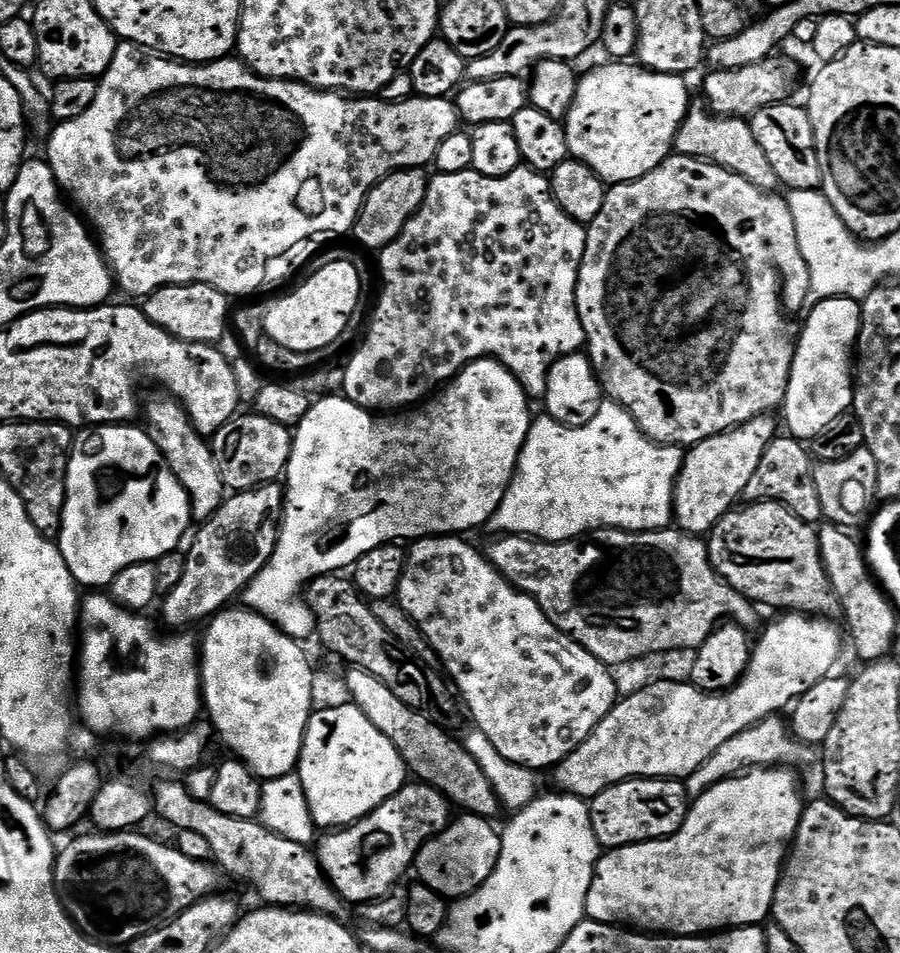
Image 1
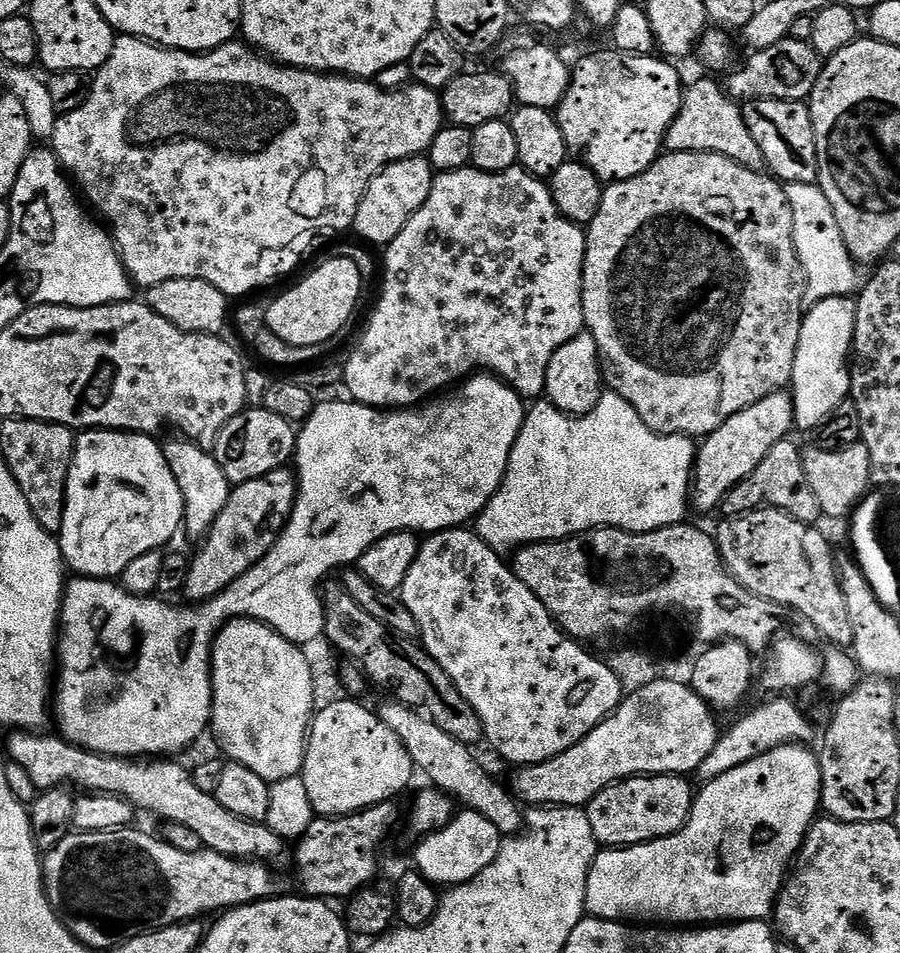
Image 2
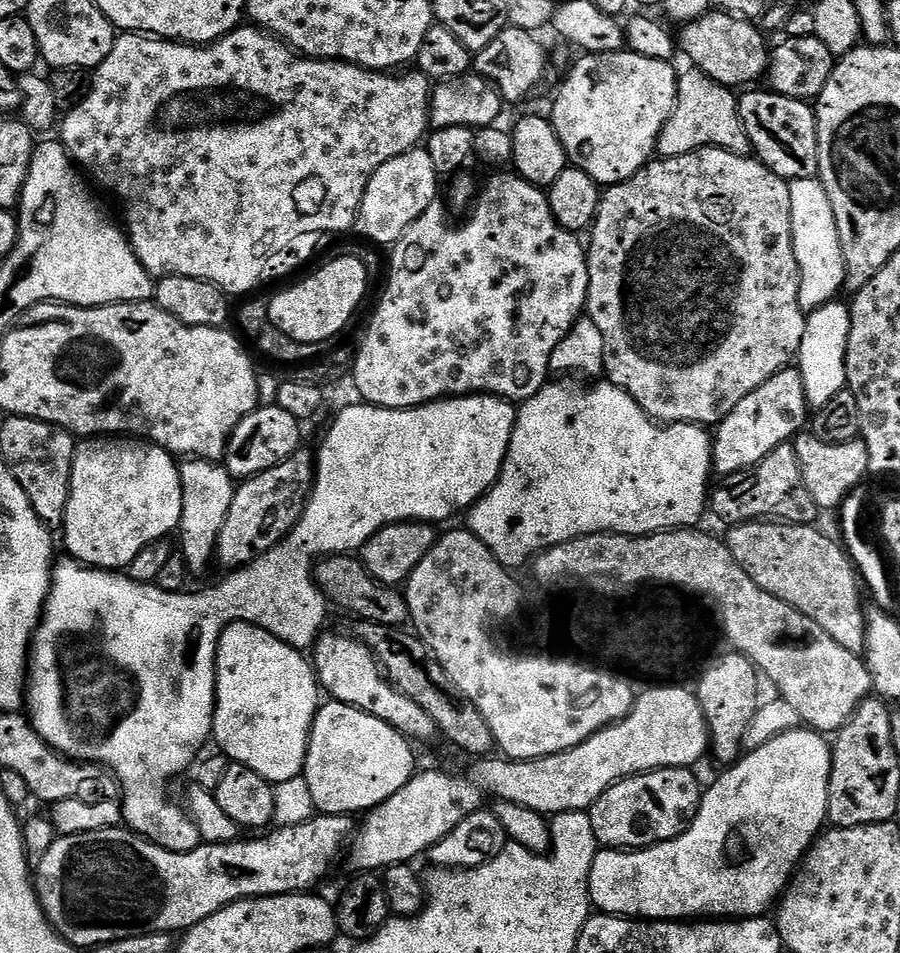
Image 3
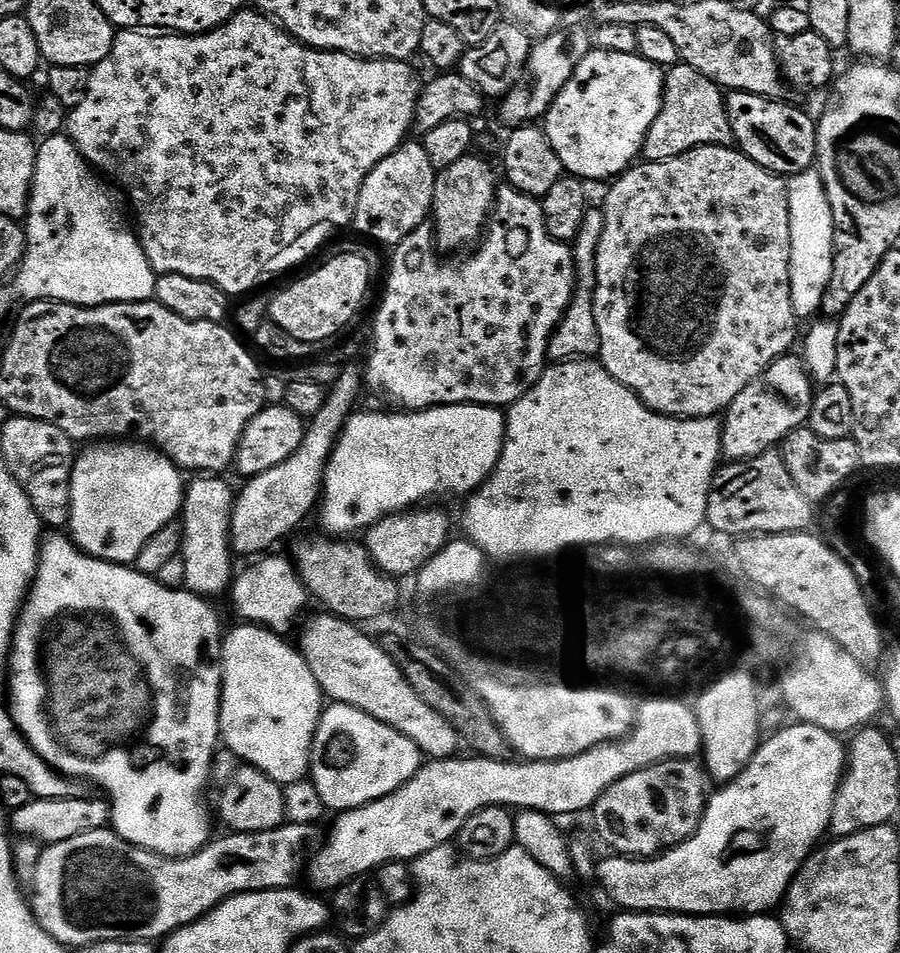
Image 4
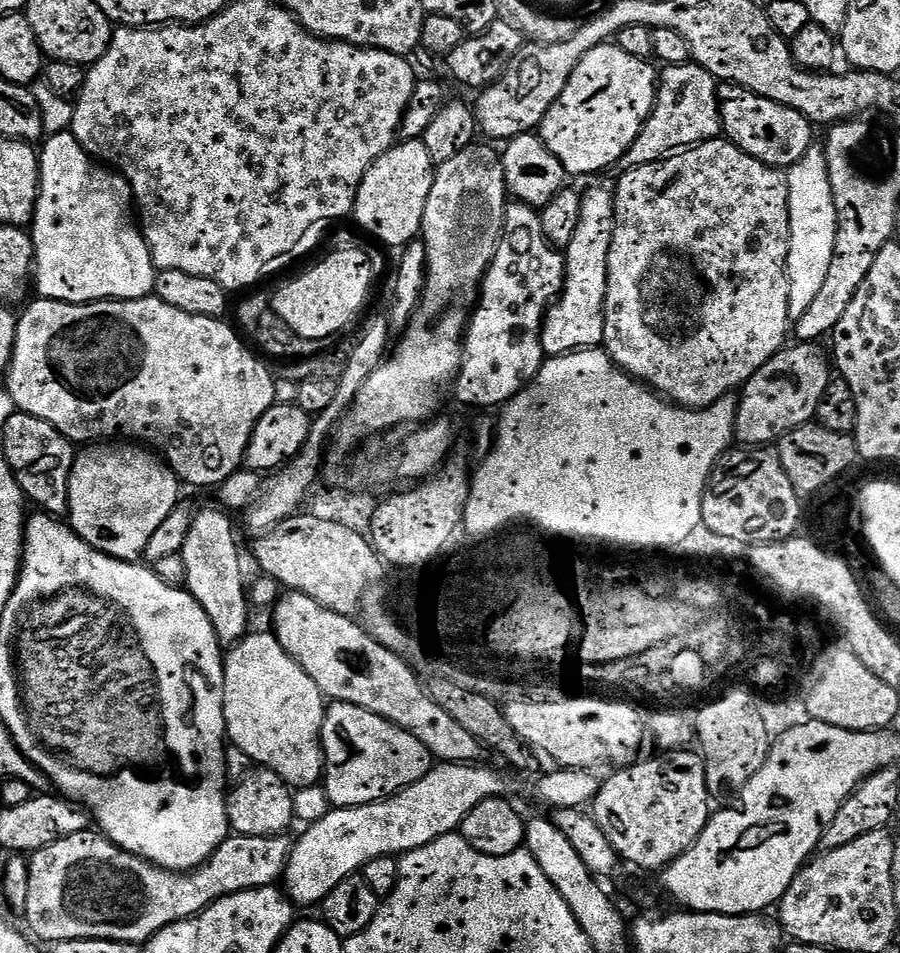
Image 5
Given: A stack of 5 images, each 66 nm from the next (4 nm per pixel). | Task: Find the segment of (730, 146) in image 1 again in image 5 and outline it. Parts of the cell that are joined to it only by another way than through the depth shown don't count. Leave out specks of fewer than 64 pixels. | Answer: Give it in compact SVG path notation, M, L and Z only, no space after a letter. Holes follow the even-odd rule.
M695 62L670 64L663 71L658 76L656 105L648 115L638 138L634 138L630 150L626 150L620 159L618 168L621 173L653 164L665 156L694 148L697 144L704 144L721 135L718 82L713 76Z

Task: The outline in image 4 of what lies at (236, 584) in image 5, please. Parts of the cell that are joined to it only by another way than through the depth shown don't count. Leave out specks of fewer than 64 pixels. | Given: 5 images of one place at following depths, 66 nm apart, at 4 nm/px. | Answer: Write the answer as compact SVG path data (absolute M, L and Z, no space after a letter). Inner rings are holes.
M200 474L187 481L182 509L182 555L186 562L186 588L197 596L213 598L229 591L232 572L232 506L234 488L216 474Z

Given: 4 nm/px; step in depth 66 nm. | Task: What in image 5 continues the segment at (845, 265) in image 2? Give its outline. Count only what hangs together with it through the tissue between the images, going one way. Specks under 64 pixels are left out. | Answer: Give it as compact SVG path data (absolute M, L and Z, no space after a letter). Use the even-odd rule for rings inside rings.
M813 146L802 159L790 169L790 195L792 198L792 255L790 257L790 287L792 289L791 311L801 315L814 302L818 290L822 290L822 282L826 282L826 274L830 271L830 262L834 258L834 242L836 241L836 207L834 194L830 190L830 174L828 163L824 157L825 149Z

